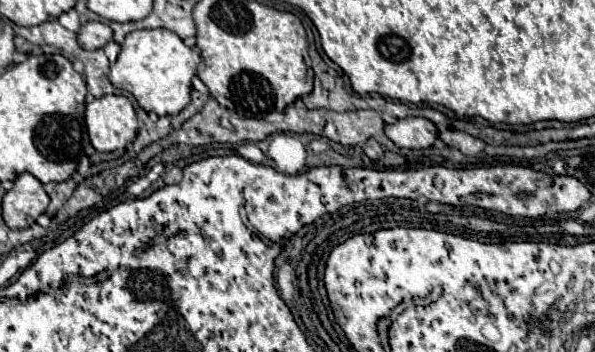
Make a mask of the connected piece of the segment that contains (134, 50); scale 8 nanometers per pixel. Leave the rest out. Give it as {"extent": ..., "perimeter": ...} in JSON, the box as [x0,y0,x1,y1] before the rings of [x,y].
{"extent":[109,29,199,115],"perimeter":[[[141,29],[125,37],[121,53],[111,65],[109,81],[113,87],[129,91],[147,113],[177,115],[191,103],[191,79],[197,75],[199,63],[199,51],[187,47],[173,31]]]}

